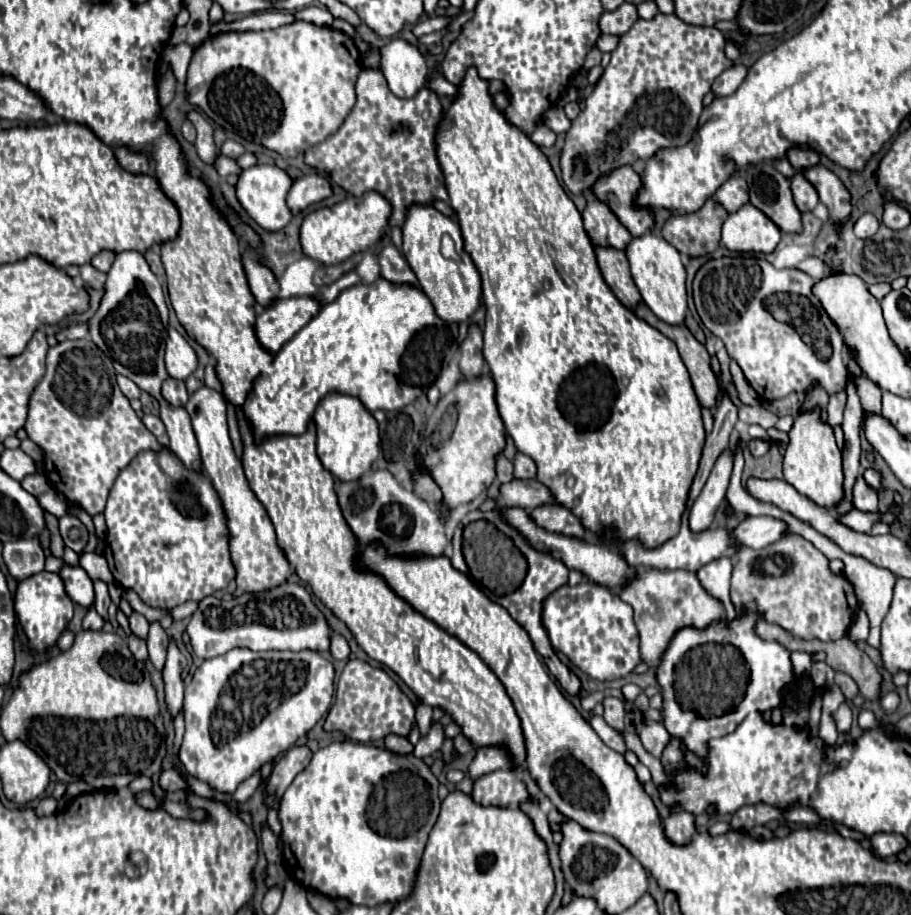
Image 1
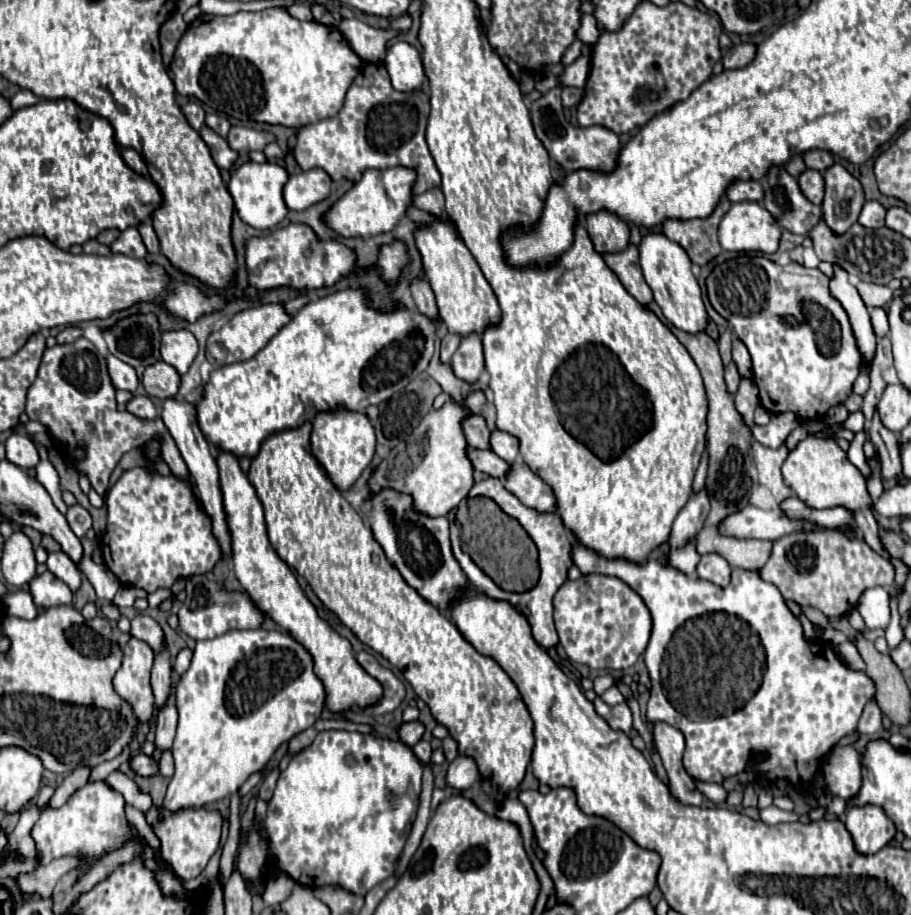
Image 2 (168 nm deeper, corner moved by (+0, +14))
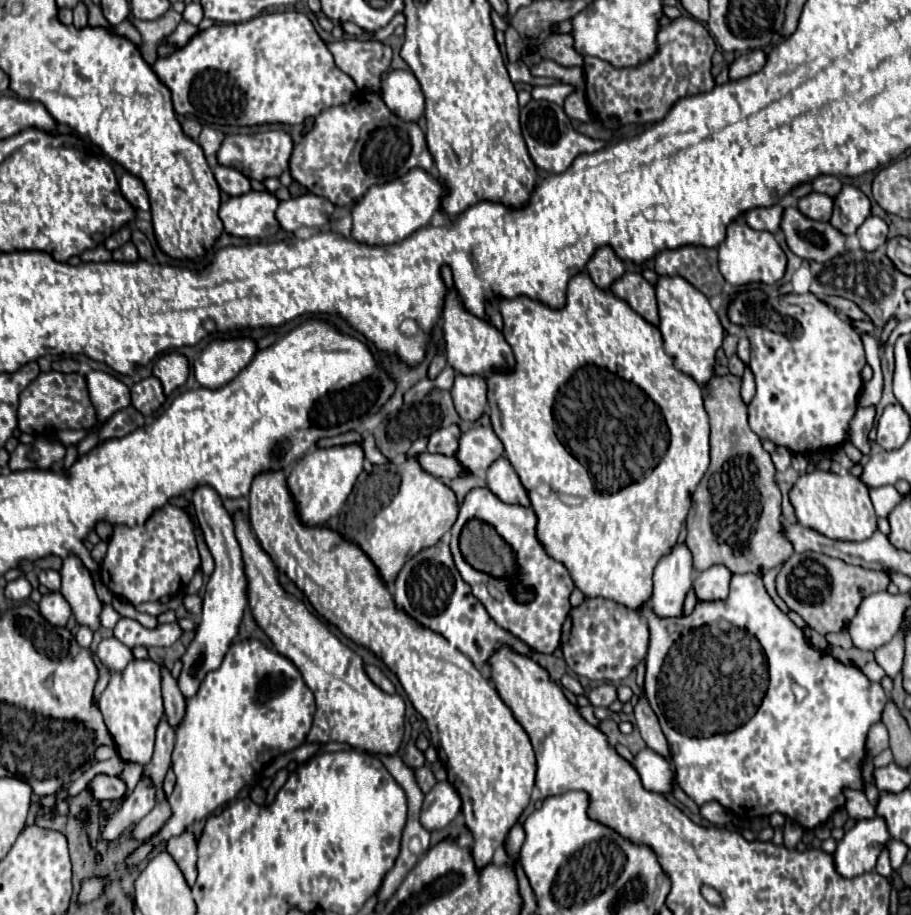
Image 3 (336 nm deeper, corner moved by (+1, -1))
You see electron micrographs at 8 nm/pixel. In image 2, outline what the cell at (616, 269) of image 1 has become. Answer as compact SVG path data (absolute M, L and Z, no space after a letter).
M628 245L626 249L622 249L620 253L606 253L604 255L606 265L616 273L616 277L620 279L620 283L624 285L624 289L642 305L648 305L652 301L652 291L648 289L642 273L640 273L640 265L638 265L638 247L636 245Z

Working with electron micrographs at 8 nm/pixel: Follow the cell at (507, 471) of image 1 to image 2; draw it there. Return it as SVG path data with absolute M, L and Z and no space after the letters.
M480 415L468 417L464 421L464 433L466 433L466 441L474 449L490 449L490 429L488 429L484 417L480 417Z

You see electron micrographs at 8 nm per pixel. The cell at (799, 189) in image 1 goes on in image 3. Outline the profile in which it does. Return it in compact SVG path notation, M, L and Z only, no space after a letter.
M813 192L799 200L799 212L803 212L803 216L807 216L811 220L829 222L831 212L833 212L833 200L829 196Z

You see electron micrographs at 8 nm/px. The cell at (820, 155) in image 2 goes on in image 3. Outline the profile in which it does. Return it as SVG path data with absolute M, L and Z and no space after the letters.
M819 176L813 180L813 190L819 194L827 194L831 198L835 198L841 192L841 182L835 176Z

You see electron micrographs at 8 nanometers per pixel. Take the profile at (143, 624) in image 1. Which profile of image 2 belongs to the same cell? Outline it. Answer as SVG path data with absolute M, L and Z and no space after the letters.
M138 613L138 615L132 619L132 629L130 629L130 633L132 633L132 637L146 641L154 651L158 651L158 649L162 647L164 633L162 633L160 625L158 625L150 615Z

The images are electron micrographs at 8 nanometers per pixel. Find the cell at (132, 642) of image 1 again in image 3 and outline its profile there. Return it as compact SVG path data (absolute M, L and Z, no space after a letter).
M133 660L123 672L111 676L107 688L99 698L99 710L113 736L117 754L123 762L147 764L153 756L155 728L163 718L161 698L161 668L153 660Z

